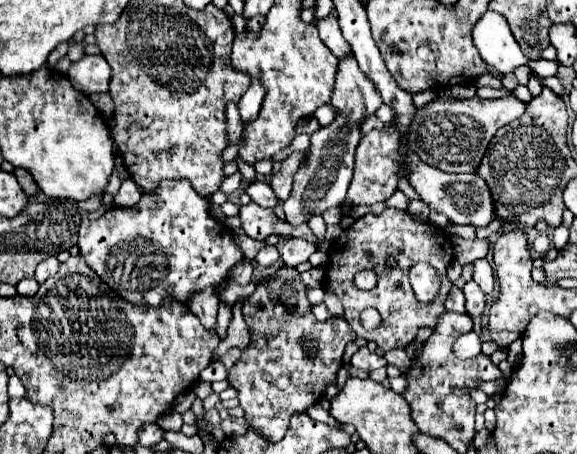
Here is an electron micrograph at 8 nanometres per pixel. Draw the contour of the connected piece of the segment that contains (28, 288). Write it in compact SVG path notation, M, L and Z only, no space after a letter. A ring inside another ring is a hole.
M23 279L19 285L17 285L17 291L19 295L25 295L25 297L33 297L39 289L39 283L35 279Z

